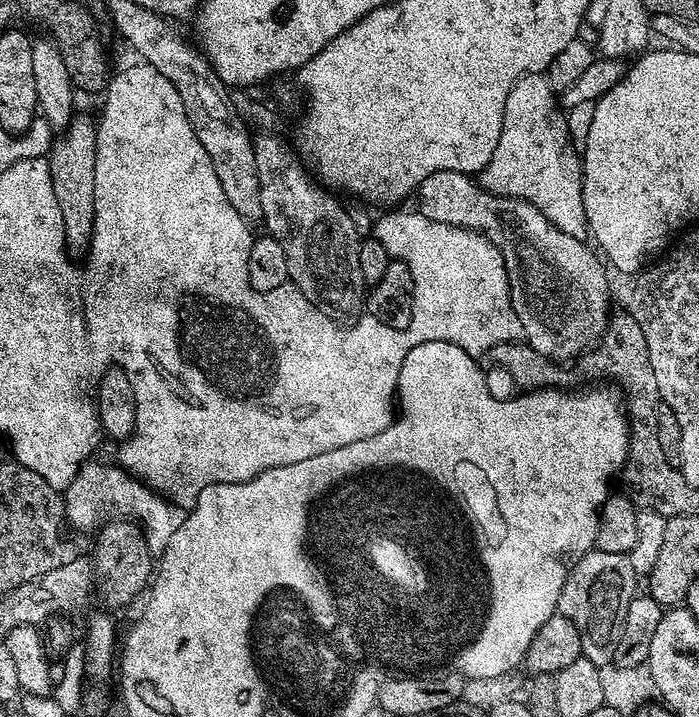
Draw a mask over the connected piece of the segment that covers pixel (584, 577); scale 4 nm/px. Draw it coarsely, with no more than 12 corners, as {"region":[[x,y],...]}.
{"region":[[593,550],[569,568],[556,611],[583,656],[615,661],[638,594],[627,554]]}

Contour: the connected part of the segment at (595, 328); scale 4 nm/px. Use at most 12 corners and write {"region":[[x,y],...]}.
{"region":[[466,172],[426,218],[500,251],[523,339],[557,362],[605,335],[606,264],[530,202]]}

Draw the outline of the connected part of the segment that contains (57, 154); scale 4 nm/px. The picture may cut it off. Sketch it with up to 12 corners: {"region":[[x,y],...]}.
{"region":[[73,115],[46,159],[69,253],[94,230],[98,124]]}

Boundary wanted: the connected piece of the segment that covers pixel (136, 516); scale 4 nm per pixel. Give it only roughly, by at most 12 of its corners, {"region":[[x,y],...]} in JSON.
{"region":[[83,464],[62,492],[65,521],[101,527],[113,508],[166,550],[185,509],[120,468]]}

